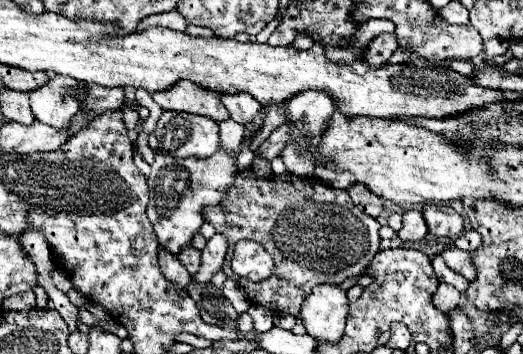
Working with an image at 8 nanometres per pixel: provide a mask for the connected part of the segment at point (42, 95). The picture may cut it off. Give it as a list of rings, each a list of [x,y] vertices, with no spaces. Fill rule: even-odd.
[[[56,76],[50,80],[50,84],[28,92],[34,118],[44,124],[52,124],[54,128],[68,128],[68,122],[78,112],[80,104],[66,92],[72,92],[76,84],[80,82],[68,76]]]

